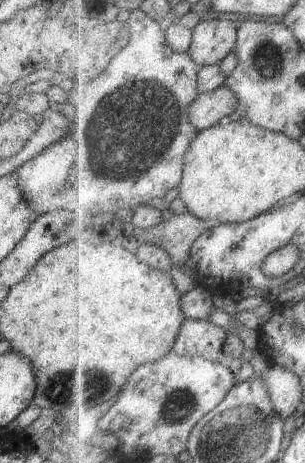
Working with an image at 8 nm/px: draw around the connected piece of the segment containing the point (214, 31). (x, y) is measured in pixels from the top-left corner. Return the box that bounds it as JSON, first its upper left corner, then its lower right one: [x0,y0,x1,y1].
[191,19,241,66]

